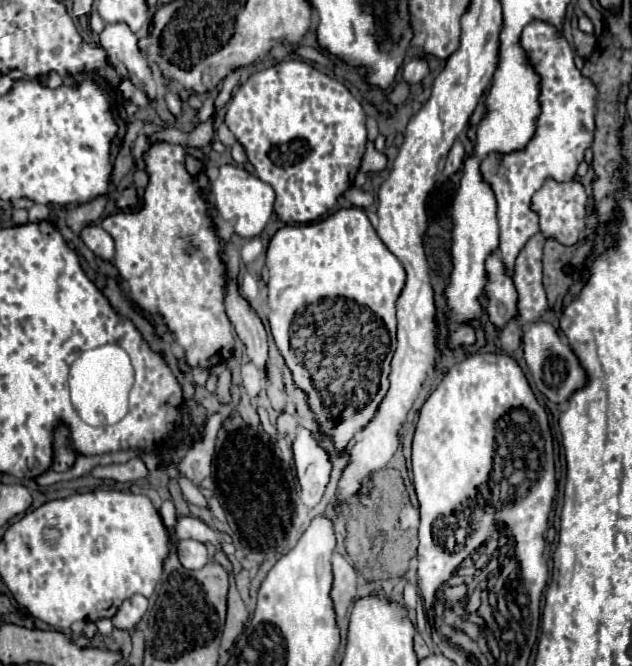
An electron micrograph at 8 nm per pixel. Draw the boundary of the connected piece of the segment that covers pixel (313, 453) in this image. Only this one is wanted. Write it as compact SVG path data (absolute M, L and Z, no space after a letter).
M309 430L299 432L299 440L295 440L293 444L293 454L297 478L301 484L301 500L307 508L313 508L321 500L325 486L329 482L331 474L329 456L317 444Z

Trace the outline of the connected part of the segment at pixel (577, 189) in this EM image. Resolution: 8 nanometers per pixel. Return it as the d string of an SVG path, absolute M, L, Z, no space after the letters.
M547 178L545 184L535 192L533 202L531 202L531 210L537 212L539 228L545 238L555 238L563 246L573 246L579 242L579 238L585 230L587 200L589 200L589 194L585 192L585 188L579 180L557 182L553 178Z

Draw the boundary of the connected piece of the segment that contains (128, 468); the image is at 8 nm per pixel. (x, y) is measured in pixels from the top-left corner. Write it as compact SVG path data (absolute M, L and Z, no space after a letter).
M133 458L125 464L111 464L111 466L95 466L91 470L95 478L113 478L117 482L135 482L149 476L147 466L141 458Z

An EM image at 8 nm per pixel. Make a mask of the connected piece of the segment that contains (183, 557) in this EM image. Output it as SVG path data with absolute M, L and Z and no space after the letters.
M181 540L177 546L177 556L187 570L199 570L207 564L207 548L195 540Z

